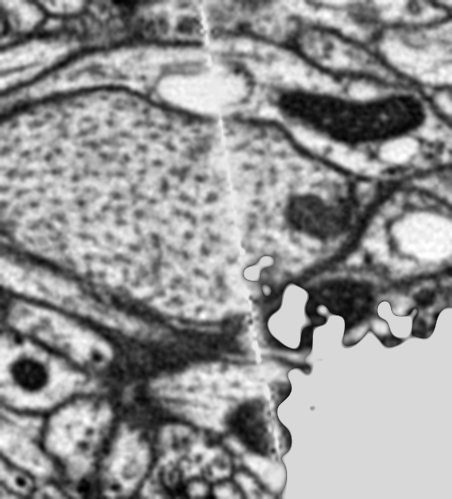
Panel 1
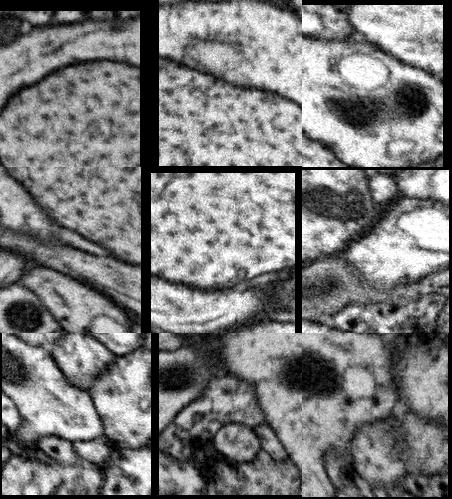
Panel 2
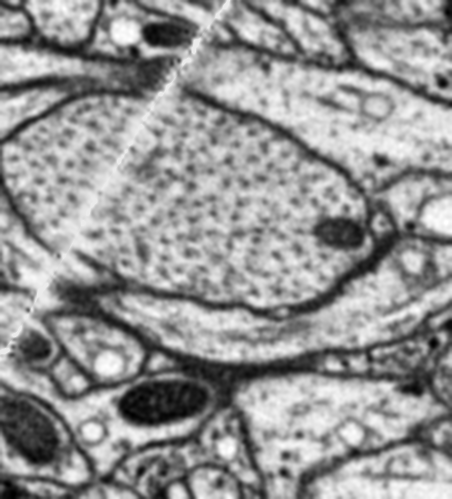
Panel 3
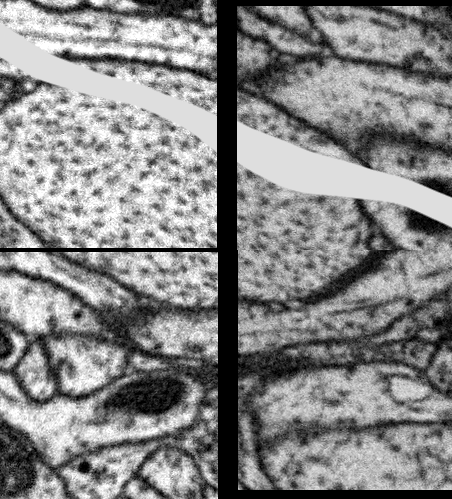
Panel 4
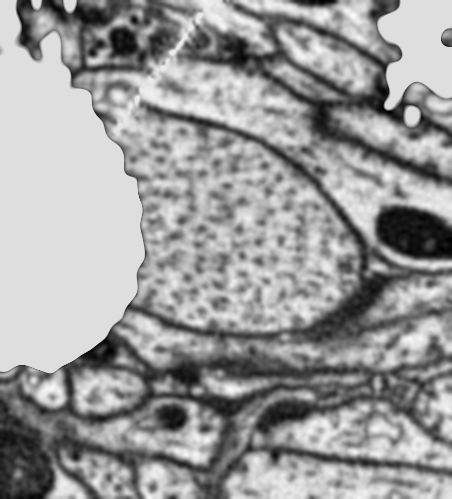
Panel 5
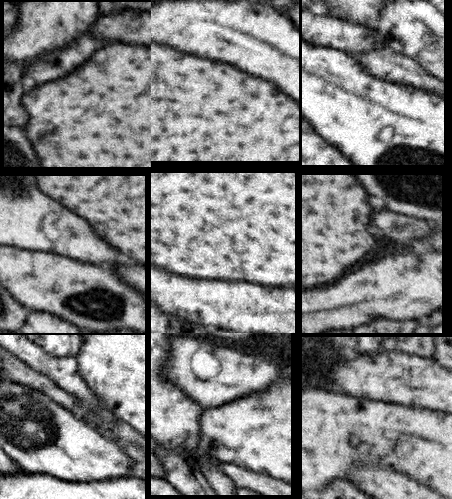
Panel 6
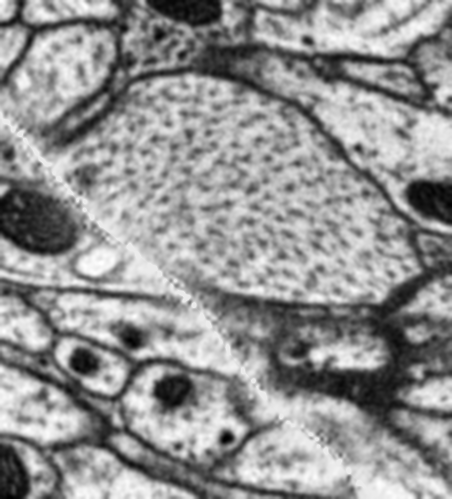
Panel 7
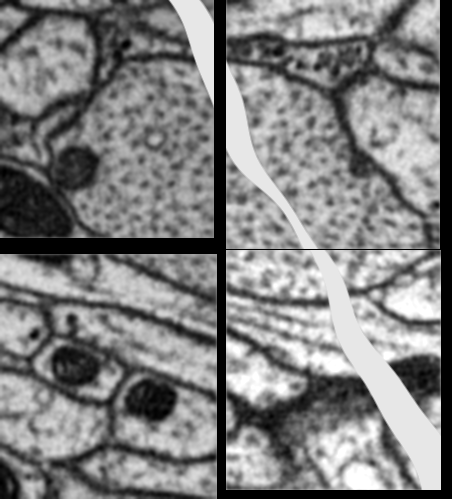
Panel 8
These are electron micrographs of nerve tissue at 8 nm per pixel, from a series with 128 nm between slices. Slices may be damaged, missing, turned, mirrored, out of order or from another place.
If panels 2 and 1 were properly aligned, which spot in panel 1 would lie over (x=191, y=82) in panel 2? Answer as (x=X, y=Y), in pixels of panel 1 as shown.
(x=180, y=117)

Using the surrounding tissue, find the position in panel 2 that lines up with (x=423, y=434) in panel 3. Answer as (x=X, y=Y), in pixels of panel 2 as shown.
(x=431, y=388)

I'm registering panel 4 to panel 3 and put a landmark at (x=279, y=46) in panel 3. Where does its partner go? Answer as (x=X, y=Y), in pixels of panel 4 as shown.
(x=271, y=37)

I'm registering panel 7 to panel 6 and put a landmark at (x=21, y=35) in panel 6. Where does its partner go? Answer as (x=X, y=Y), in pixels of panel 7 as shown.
(x=34, y=68)

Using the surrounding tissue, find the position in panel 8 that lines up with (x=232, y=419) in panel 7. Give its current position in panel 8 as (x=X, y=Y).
(x=203, y=431)

